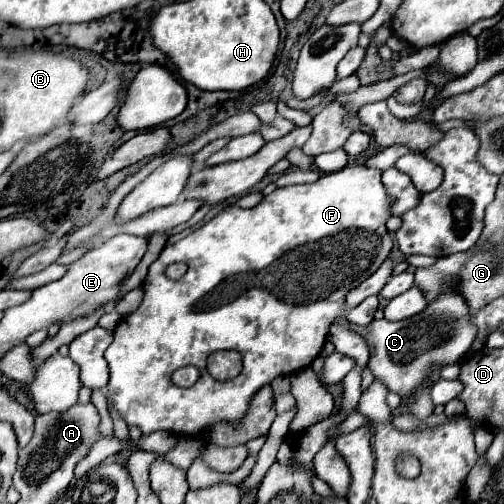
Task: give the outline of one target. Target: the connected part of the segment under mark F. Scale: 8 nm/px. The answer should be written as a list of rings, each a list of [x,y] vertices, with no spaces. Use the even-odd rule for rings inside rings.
[[[355,165],[355,167],[345,167],[341,171],[335,171],[335,173],[321,175],[311,185],[291,185],[291,187],[275,189],[273,193],[265,195],[261,199],[261,203],[255,205],[253,209],[239,209],[239,207],[223,209],[211,221],[207,221],[205,225],[191,231],[187,237],[175,241],[173,245],[171,243],[165,245],[165,249],[161,251],[157,261],[149,267],[147,279],[143,283],[143,291],[145,291],[143,303],[139,305],[137,311],[133,311],[129,317],[123,317],[119,321],[117,329],[113,331],[113,343],[105,351],[105,359],[107,359],[109,369],[111,369],[111,379],[109,379],[109,385],[107,385],[107,393],[109,393],[109,399],[115,403],[115,409],[127,421],[127,425],[137,425],[143,433],[169,431],[169,433],[175,433],[175,435],[195,435],[195,433],[205,431],[207,427],[211,427],[213,423],[219,423],[219,421],[235,423],[247,413],[249,401],[251,401],[253,393],[257,393],[257,389],[261,389],[263,385],[269,385],[279,375],[291,375],[291,373],[311,365],[311,361],[321,353],[321,347],[323,347],[323,343],[327,339],[327,333],[329,333],[329,325],[337,317],[343,317],[343,313],[345,313],[345,295],[353,287],[363,283],[369,275],[373,275],[379,269],[379,265],[391,253],[393,241],[391,241],[389,231],[385,229],[385,221],[391,217],[389,207],[391,207],[391,199],[385,193],[385,187],[381,183],[381,171],[369,169],[369,167],[363,167],[363,165]],[[177,261],[187,263],[189,269],[179,281],[171,281],[171,279],[165,277],[163,271],[165,271],[167,265],[177,263]],[[225,349],[233,349],[233,351],[239,351],[243,355],[243,371],[231,381],[215,381],[205,369],[207,357],[211,353],[215,353],[215,351],[225,351]],[[185,365],[195,365],[201,371],[199,381],[189,389],[175,387],[169,381],[171,373],[175,369],[179,369],[179,367],[185,367]]]

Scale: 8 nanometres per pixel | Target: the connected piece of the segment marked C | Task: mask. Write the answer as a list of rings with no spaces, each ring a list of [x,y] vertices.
[[[447,289],[437,301],[427,305],[419,315],[403,321],[371,321],[369,325],[351,325],[347,319],[337,319],[335,323],[347,327],[349,331],[363,337],[369,345],[369,371],[379,379],[389,391],[405,397],[411,395],[417,385],[427,377],[429,369],[435,365],[457,363],[471,347],[477,329],[469,323],[471,313],[463,297],[455,289]]]

